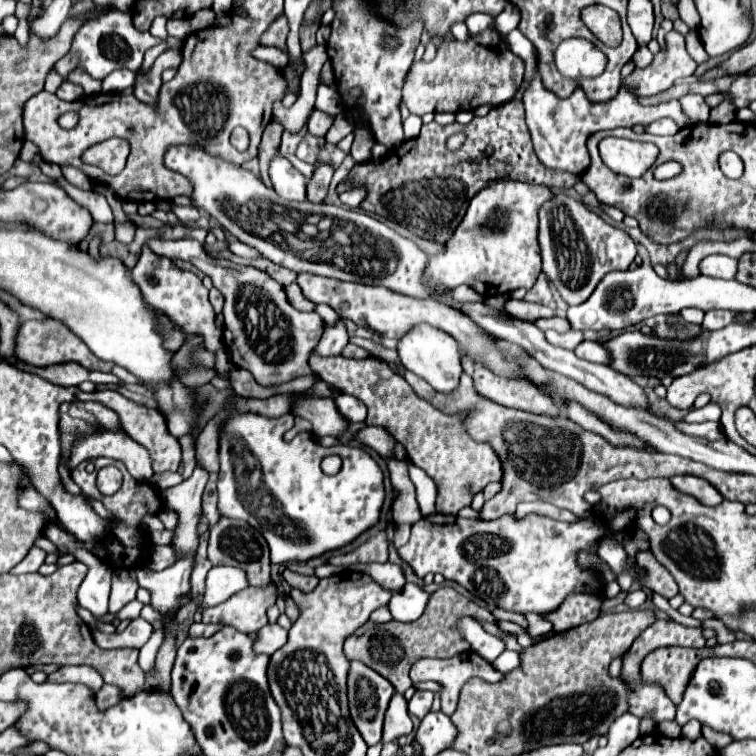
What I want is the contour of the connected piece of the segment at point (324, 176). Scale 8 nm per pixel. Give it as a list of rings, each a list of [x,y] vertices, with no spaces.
[[[322,162],[316,164],[316,170],[308,182],[308,200],[310,202],[324,202],[332,174],[334,174],[332,164],[322,164]]]

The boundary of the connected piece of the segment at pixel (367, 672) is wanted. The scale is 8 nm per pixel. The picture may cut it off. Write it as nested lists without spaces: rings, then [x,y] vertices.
[[[350,662],[348,708],[354,726],[368,746],[382,740],[382,720],[394,688],[362,662]]]

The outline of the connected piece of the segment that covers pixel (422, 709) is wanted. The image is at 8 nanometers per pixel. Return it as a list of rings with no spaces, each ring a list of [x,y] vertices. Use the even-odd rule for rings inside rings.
[[[418,690],[418,692],[412,696],[412,700],[408,702],[410,714],[414,714],[414,716],[418,716],[418,718],[424,718],[424,716],[430,712],[432,698],[434,698],[432,692],[420,692],[420,690]]]

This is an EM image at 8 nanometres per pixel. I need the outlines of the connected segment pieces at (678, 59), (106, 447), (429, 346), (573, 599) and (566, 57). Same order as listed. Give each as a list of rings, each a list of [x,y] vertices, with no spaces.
[[[676,30],[666,34],[666,50],[654,54],[654,60],[646,68],[636,68],[630,76],[622,78],[622,88],[636,90],[636,96],[654,96],[668,90],[676,80],[692,76],[696,62],[690,58],[684,46],[684,36]]]
[[[98,430],[94,434],[80,436],[72,444],[72,452],[68,454],[68,458],[62,458],[62,464],[68,472],[72,472],[82,460],[96,456],[122,460],[128,472],[132,474],[132,478],[138,482],[148,482],[154,474],[150,466],[148,450],[138,442],[134,442],[122,430]]]
[[[416,324],[412,330],[408,330],[408,334],[404,334],[398,340],[396,352],[398,352],[402,366],[418,374],[420,378],[424,378],[432,388],[440,392],[450,392],[458,386],[458,380],[462,374],[458,342],[450,334],[444,334],[444,330],[428,326],[428,324]]]
[[[568,594],[568,598],[556,608],[552,614],[544,614],[542,618],[550,620],[554,632],[564,632],[584,622],[592,622],[600,616],[600,598],[592,594]]]
[[[570,38],[562,41],[555,52],[555,63],[566,77],[594,77],[604,72],[606,56],[590,41]]]

